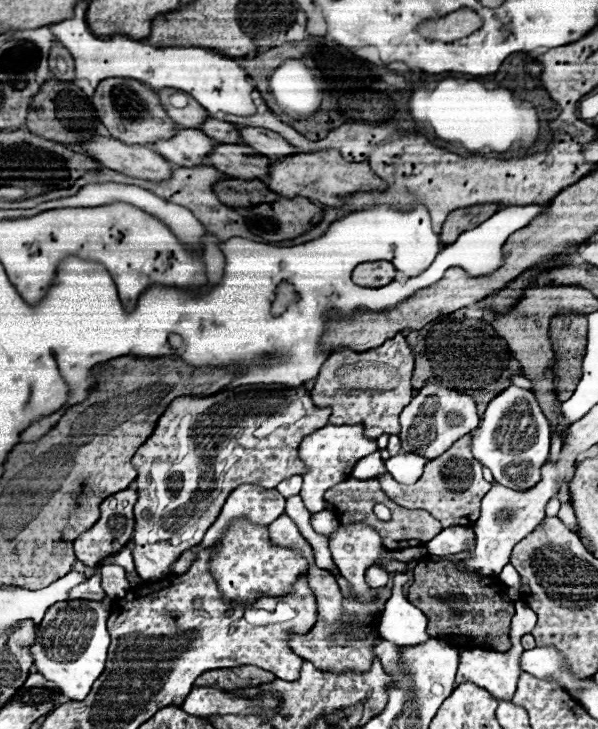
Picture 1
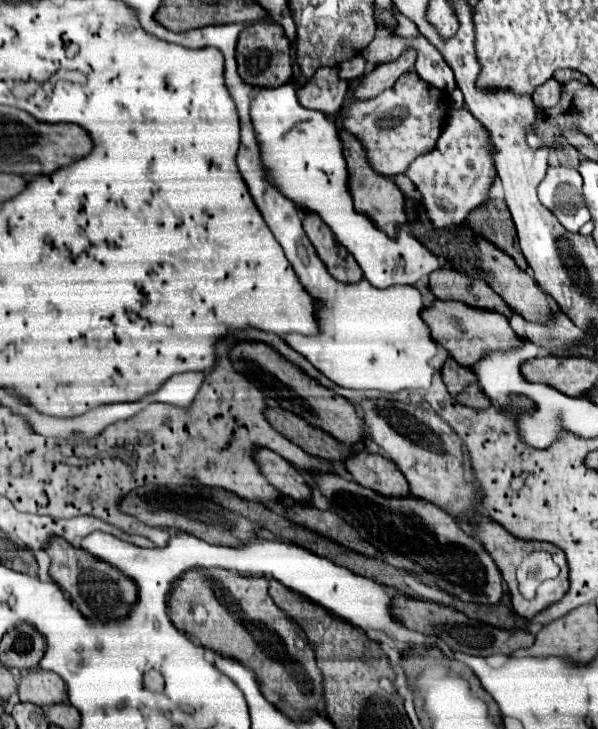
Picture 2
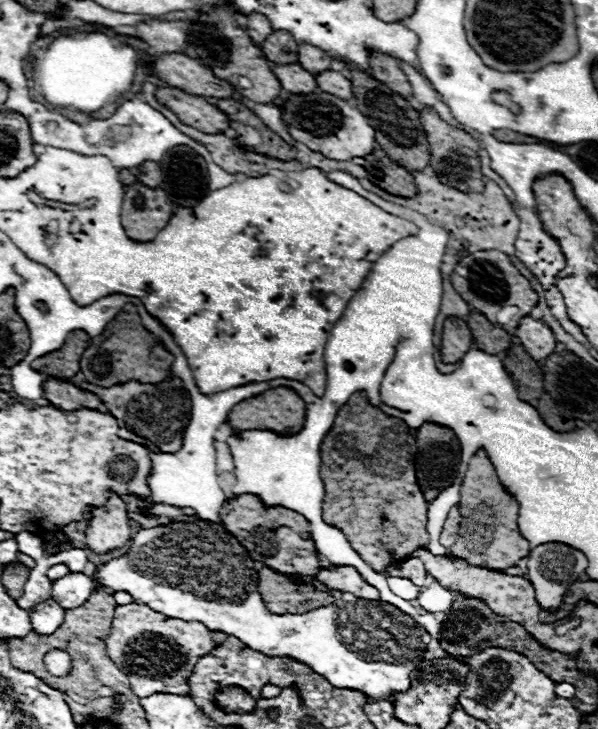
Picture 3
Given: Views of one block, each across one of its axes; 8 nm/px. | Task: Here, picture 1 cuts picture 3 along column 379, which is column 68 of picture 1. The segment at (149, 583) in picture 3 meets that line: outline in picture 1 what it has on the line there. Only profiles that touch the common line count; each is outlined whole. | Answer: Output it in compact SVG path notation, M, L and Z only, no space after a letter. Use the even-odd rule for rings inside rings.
M104 596L102 602L96 600L66 600L52 604L42 622L36 628L30 652L34 656L34 666L38 674L54 682L62 696L70 700L82 700L90 692L94 680L102 674L106 664L106 652L110 646L110 636L106 620L110 616L110 598Z

